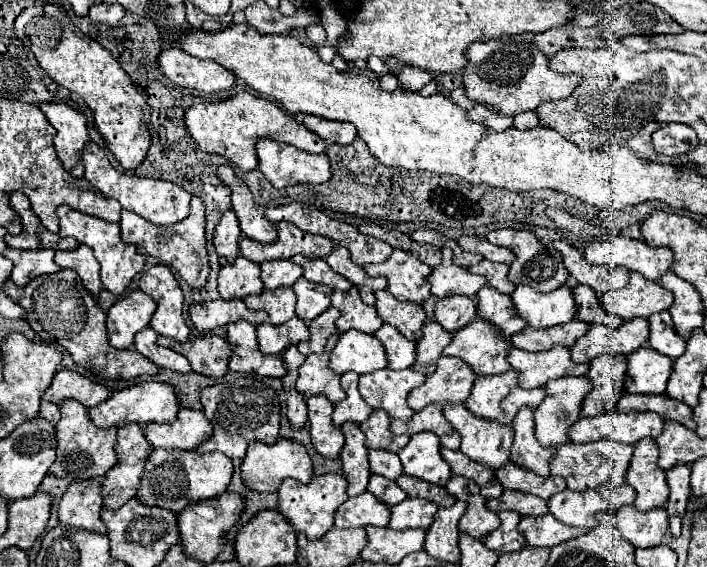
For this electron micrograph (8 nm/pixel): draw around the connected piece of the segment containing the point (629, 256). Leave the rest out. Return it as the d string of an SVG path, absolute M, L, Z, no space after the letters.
M603 236L585 246L585 258L591 264L625 266L637 270L649 280L661 278L673 260L673 252L667 246L651 248L643 240L631 240L625 236Z

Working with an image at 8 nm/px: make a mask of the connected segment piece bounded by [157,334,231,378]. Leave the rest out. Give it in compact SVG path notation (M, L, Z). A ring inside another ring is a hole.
M203 334L193 340L183 342L183 344L179 344L167 336L159 336L157 342L161 346L167 346L167 348L183 354L191 362L193 372L199 372L205 376L215 376L215 378L221 378L227 372L227 364L231 360L231 346L227 344L227 340L223 340L217 334Z

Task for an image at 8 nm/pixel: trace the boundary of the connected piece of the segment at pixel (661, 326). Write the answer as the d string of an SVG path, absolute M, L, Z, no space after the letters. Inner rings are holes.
M661 314L649 316L649 324L651 324L649 344L653 350L657 350L669 358L679 358L685 352L685 340L675 332L673 326L663 322Z

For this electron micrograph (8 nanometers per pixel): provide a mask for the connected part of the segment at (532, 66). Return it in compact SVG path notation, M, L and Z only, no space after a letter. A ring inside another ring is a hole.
M525 34L475 42L467 48L467 58L469 64L463 70L463 86L467 96L479 104L495 106L501 114L535 110L547 100L571 96L575 86L579 86L579 74L559 74L551 70L549 56L545 56Z

